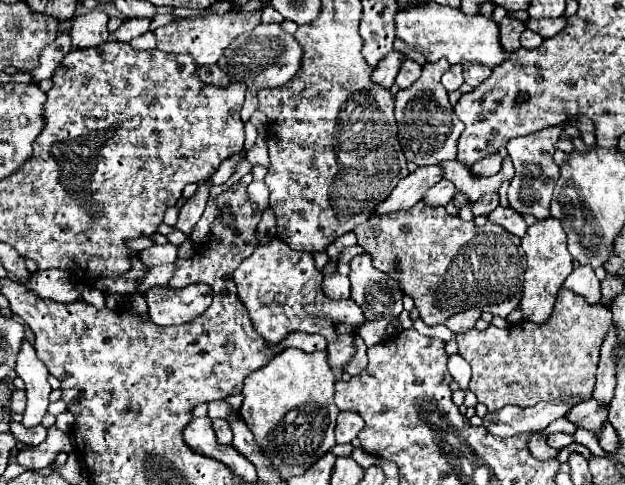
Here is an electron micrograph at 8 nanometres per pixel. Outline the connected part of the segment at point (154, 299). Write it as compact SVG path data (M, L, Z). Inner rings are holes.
M189 285L183 289L153 287L145 295L149 317L157 325L189 323L202 315L212 303L213 291L207 285Z

